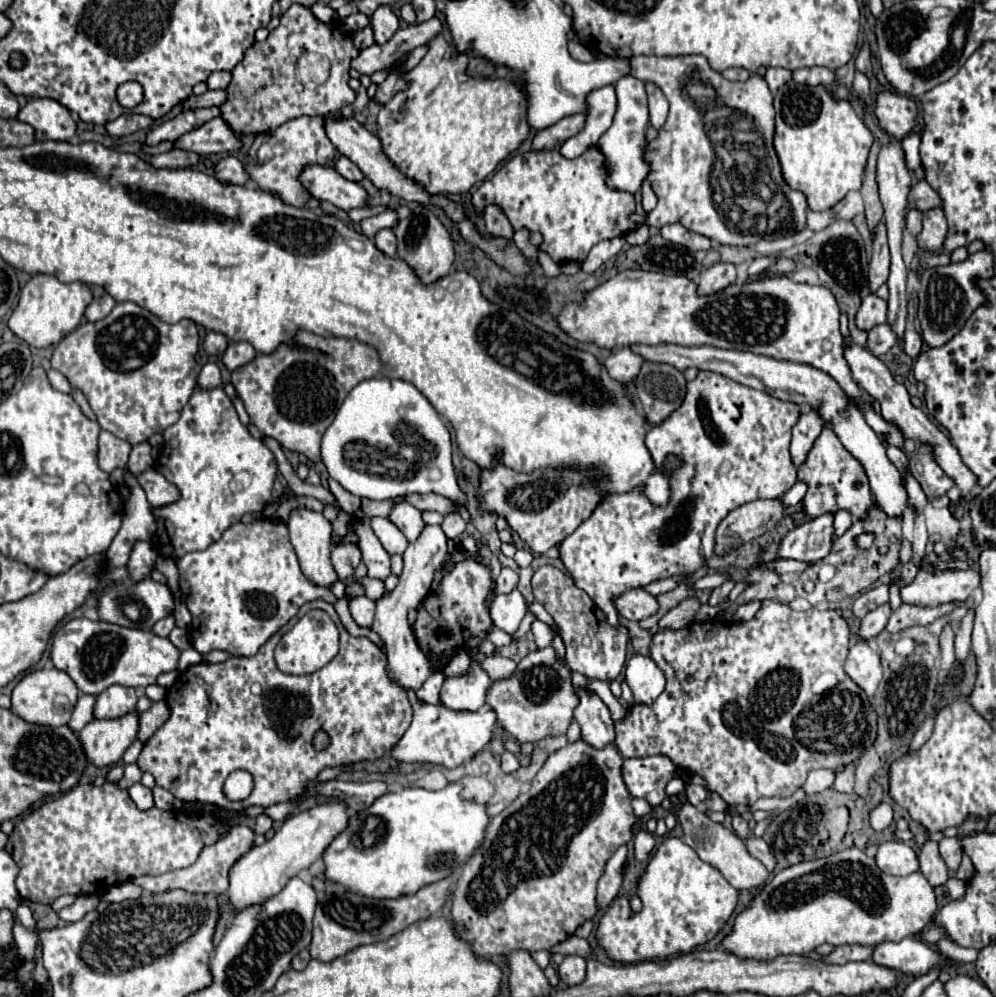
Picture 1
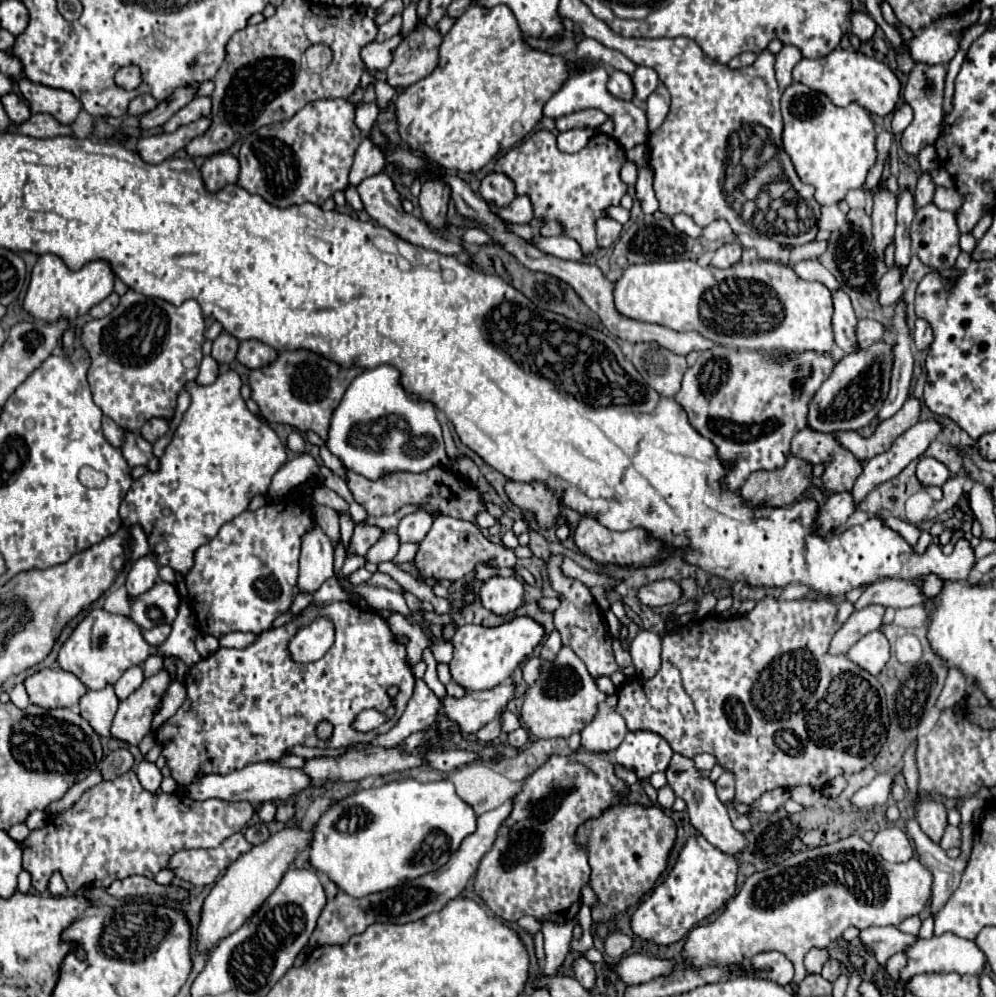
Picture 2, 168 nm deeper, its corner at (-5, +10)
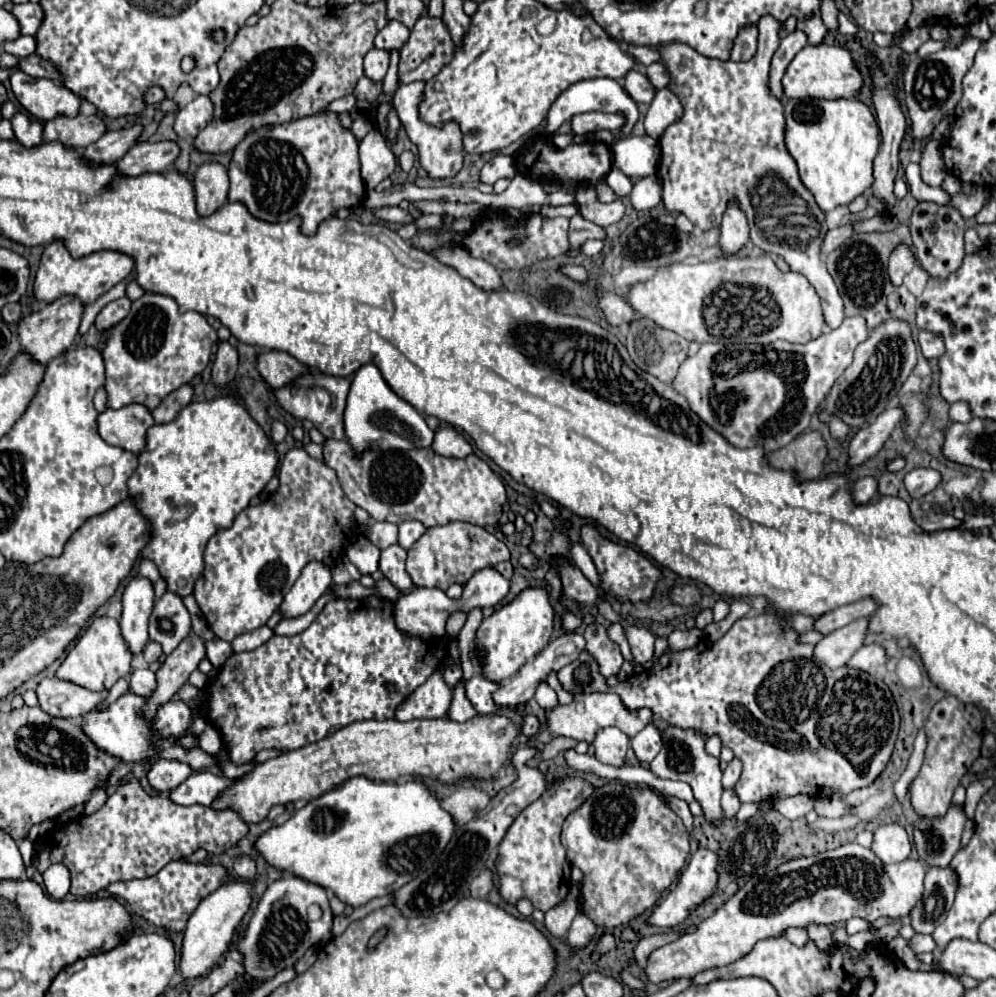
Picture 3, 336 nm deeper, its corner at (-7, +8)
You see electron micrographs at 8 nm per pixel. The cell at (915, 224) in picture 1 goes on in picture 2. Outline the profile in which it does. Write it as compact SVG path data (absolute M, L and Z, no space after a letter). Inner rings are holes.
M924 173L924 175L918 179L916 191L914 191L916 207L924 207L926 203L930 203L930 201L932 201L932 195L934 195L934 183L932 183L930 175L928 175L928 173Z

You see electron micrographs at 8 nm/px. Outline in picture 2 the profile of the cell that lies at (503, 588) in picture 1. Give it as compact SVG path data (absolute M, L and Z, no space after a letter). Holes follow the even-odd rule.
M438 515L434 519L432 529L420 543L418 555L414 563L418 565L422 575L436 577L436 579L448 579L448 581L458 581L464 579L468 573L474 571L474 567L479 563L493 560L500 567L514 567L516 565L516 555L514 551L502 547L502 544L493 544L482 533L480 529L464 519L454 519L446 515Z

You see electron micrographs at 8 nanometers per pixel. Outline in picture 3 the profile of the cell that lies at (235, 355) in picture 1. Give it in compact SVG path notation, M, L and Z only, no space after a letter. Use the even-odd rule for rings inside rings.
M260 351L258 353L258 371L270 387L280 389L284 385L290 385L296 377L302 377L308 371L308 367L302 365L300 361L296 361L288 353Z

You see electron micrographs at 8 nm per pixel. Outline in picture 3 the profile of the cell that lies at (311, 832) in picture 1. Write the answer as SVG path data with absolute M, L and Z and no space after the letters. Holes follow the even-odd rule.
M234 879L222 887L218 887L214 893L204 897L192 917L188 919L188 925L184 929L182 939L182 955L180 955L180 975L184 981L192 981L196 977L202 977L210 971L210 967L226 953L228 943L240 925L242 917L246 915L250 903L252 903L252 891L254 887L250 883L244 883L242 879Z

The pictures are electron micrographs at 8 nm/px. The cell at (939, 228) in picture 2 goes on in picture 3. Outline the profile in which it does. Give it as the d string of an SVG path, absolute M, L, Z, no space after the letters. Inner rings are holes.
M918 203L912 213L912 243L916 247L916 257L922 263L922 267L938 279L948 277L954 273L964 259L964 229L966 221L960 217L960 213L950 205L936 205L936 203Z

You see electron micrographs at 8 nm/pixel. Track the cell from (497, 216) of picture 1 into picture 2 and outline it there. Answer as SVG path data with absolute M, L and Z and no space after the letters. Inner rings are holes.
M502 173L486 175L482 179L482 185L480 185L480 195L488 203L494 203L496 207L506 207L506 205L510 205L516 199L514 183Z

